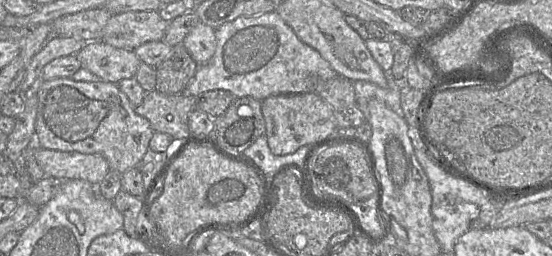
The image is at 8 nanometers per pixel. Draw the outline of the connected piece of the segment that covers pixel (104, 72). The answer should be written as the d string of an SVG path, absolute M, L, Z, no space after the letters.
M103 41L84 44L76 54L85 68L102 81L118 84L121 80L134 78L141 61L134 50L116 48Z

